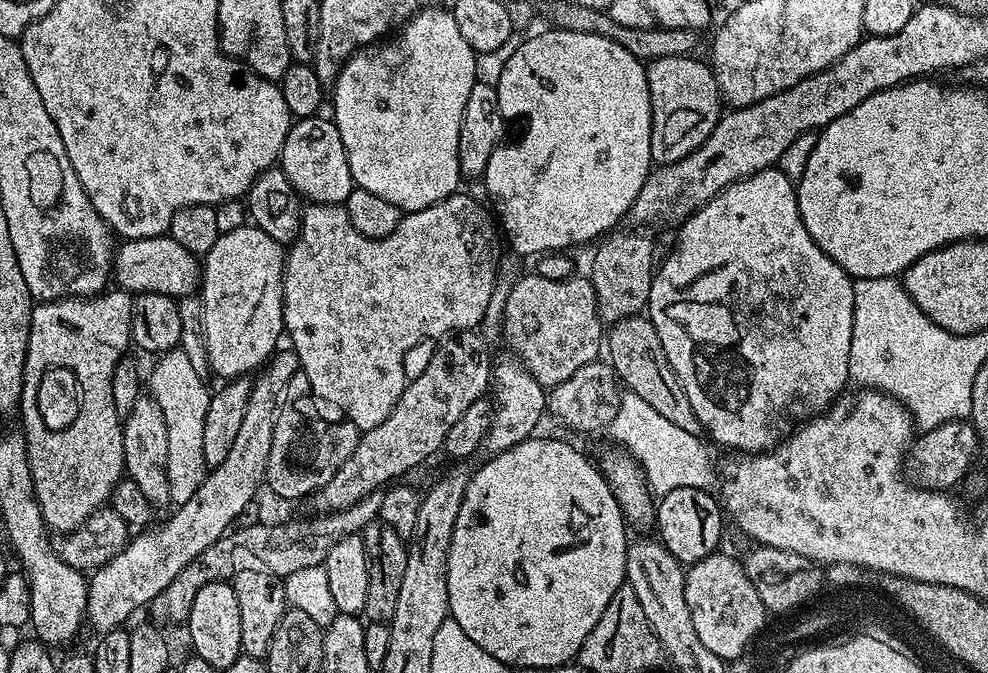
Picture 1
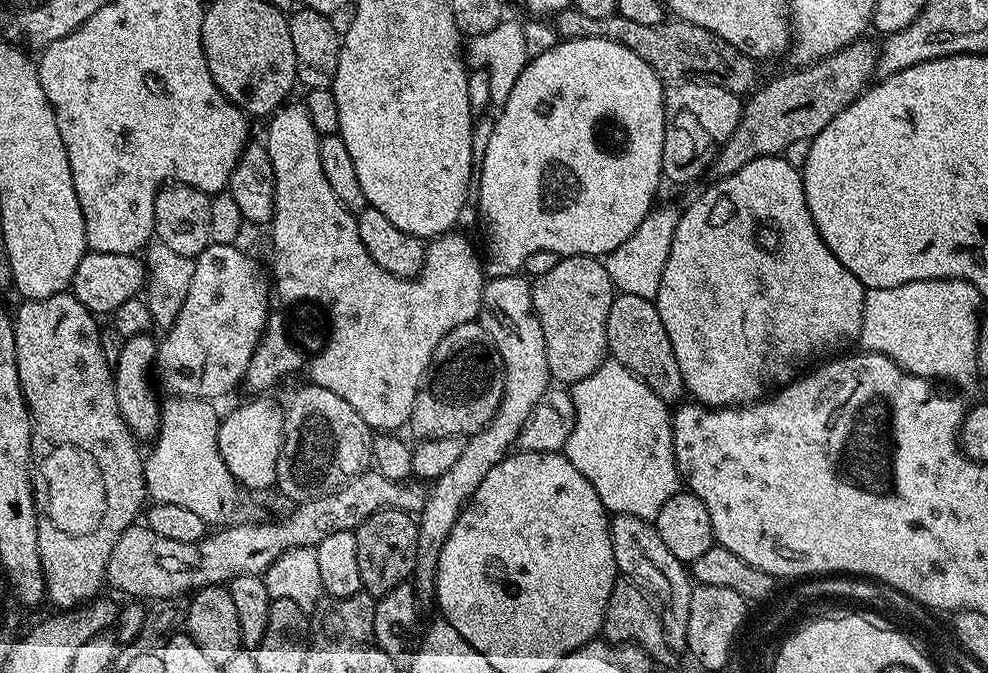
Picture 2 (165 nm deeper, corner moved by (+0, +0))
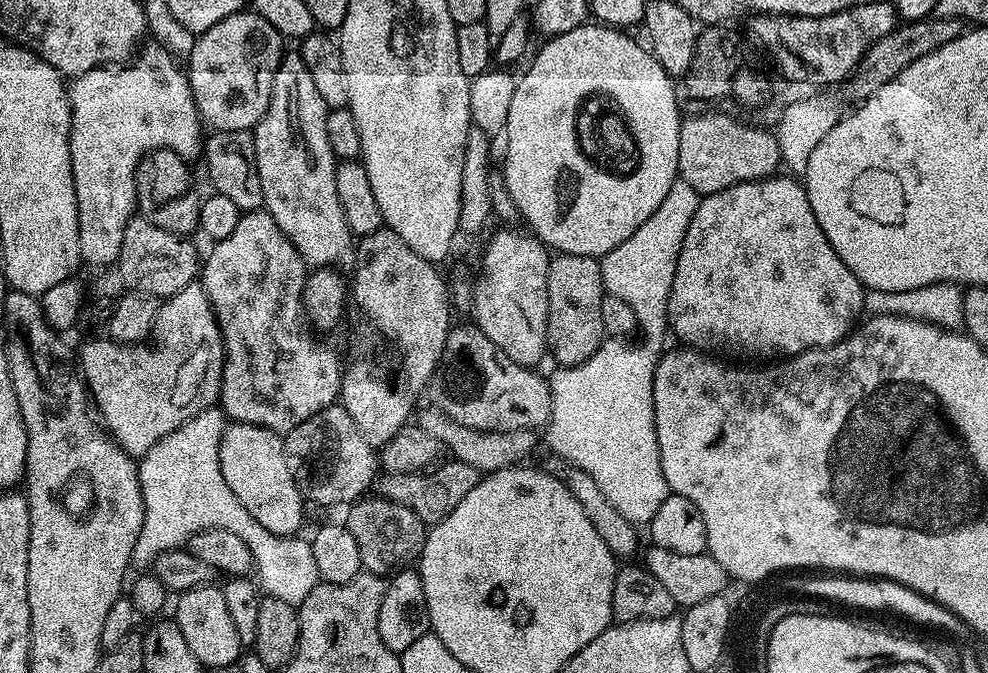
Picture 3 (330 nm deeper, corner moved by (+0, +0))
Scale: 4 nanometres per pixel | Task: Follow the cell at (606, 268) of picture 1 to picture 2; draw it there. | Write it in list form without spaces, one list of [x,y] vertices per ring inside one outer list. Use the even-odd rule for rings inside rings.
[[[868,39],[855,40],[824,60],[797,67],[797,72],[788,72],[769,84],[761,83],[743,101],[738,126],[720,147],[720,153],[712,162],[711,175],[716,178],[729,176],[742,170],[746,162],[754,162],[763,156],[779,156],[792,143],[811,141],[813,136],[826,130],[834,117],[853,104],[876,76],[880,50],[877,41]]]

